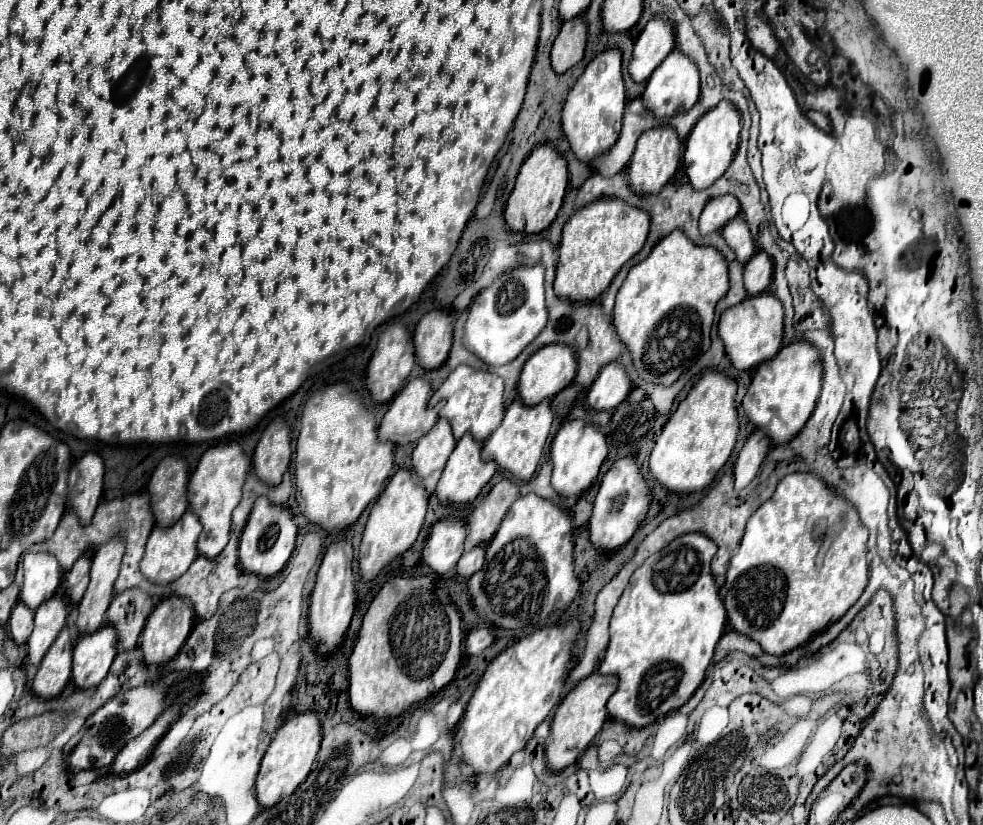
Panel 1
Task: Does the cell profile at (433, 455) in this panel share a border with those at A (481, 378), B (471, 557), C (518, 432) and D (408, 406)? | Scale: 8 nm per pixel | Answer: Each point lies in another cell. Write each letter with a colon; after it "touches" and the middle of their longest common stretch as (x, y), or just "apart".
A: touches (450, 427)
B: apart
C: apart
D: touches (428, 431)

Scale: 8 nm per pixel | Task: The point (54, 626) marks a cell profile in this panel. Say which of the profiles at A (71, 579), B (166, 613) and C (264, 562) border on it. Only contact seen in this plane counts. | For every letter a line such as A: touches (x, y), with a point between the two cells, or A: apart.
A: touches (66, 599)
B: apart
C: apart

